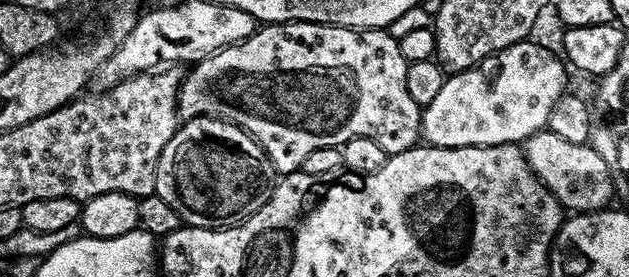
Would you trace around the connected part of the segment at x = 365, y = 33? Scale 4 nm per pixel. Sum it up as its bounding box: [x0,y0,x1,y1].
[179,23,423,176]

